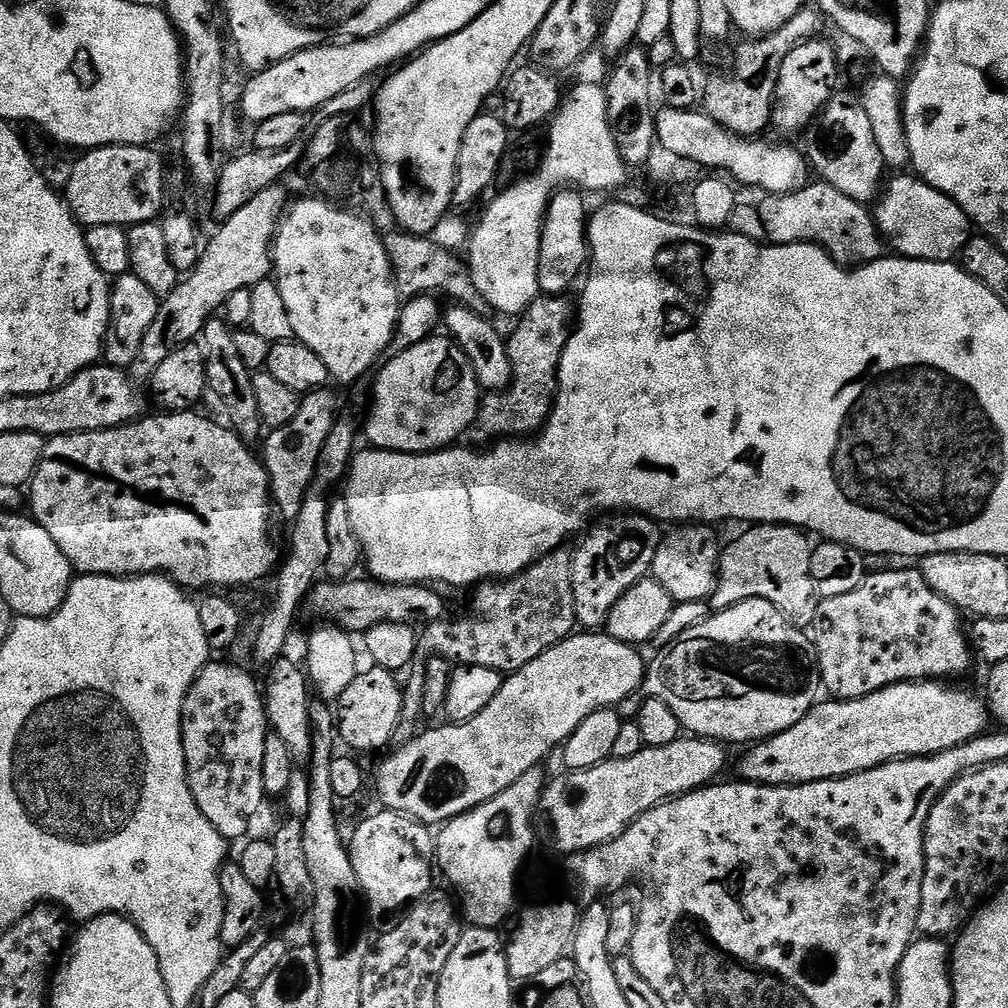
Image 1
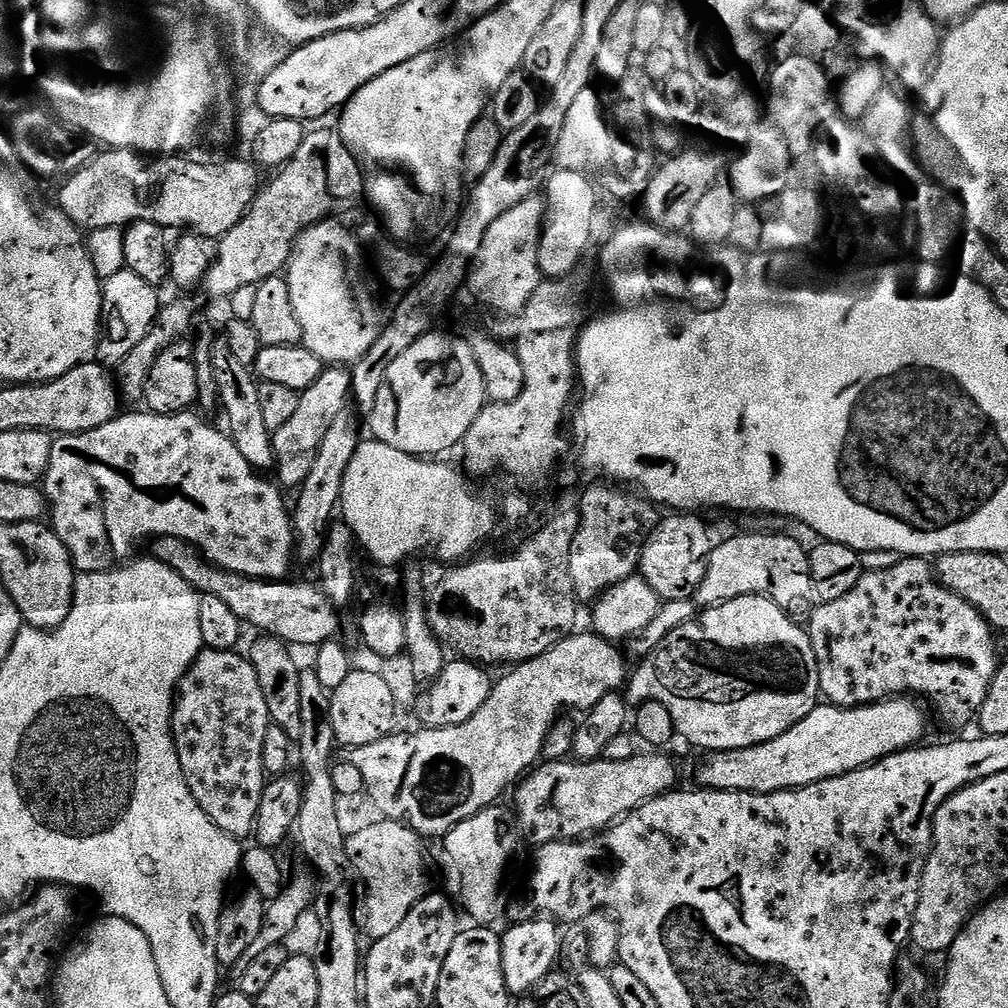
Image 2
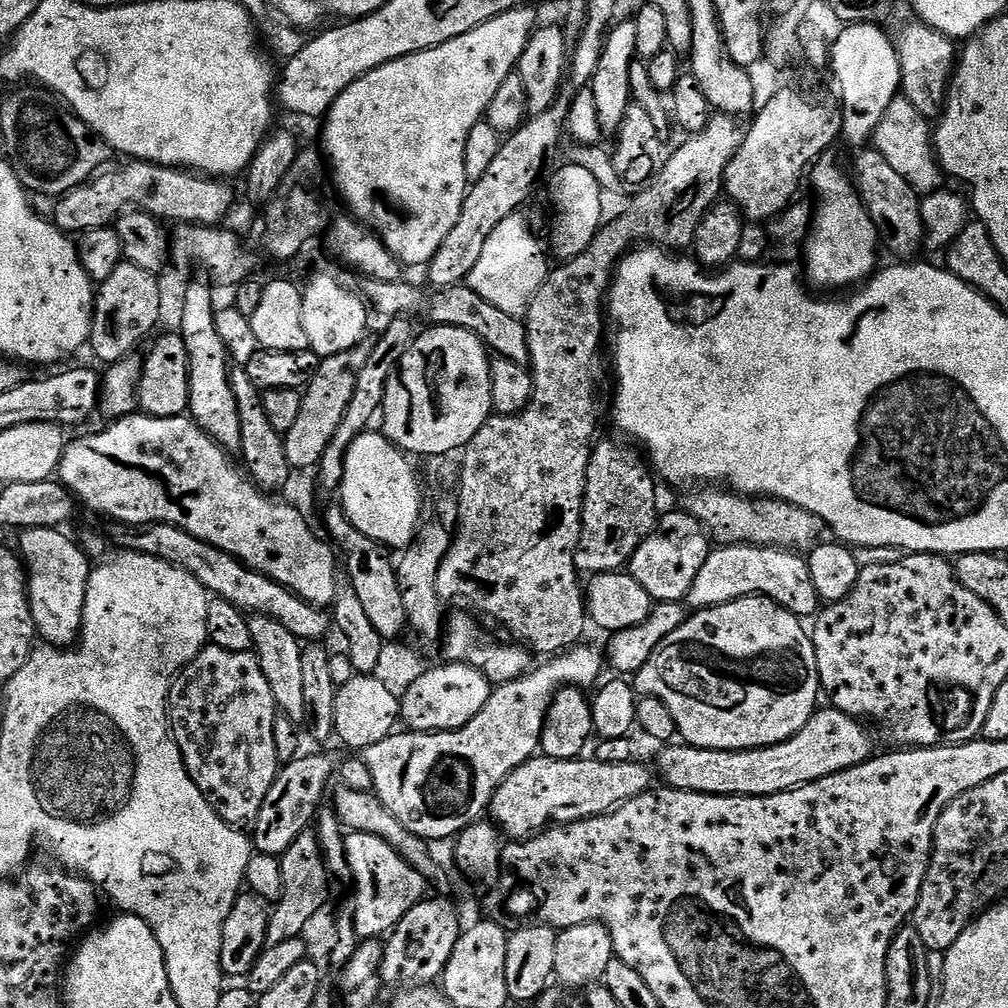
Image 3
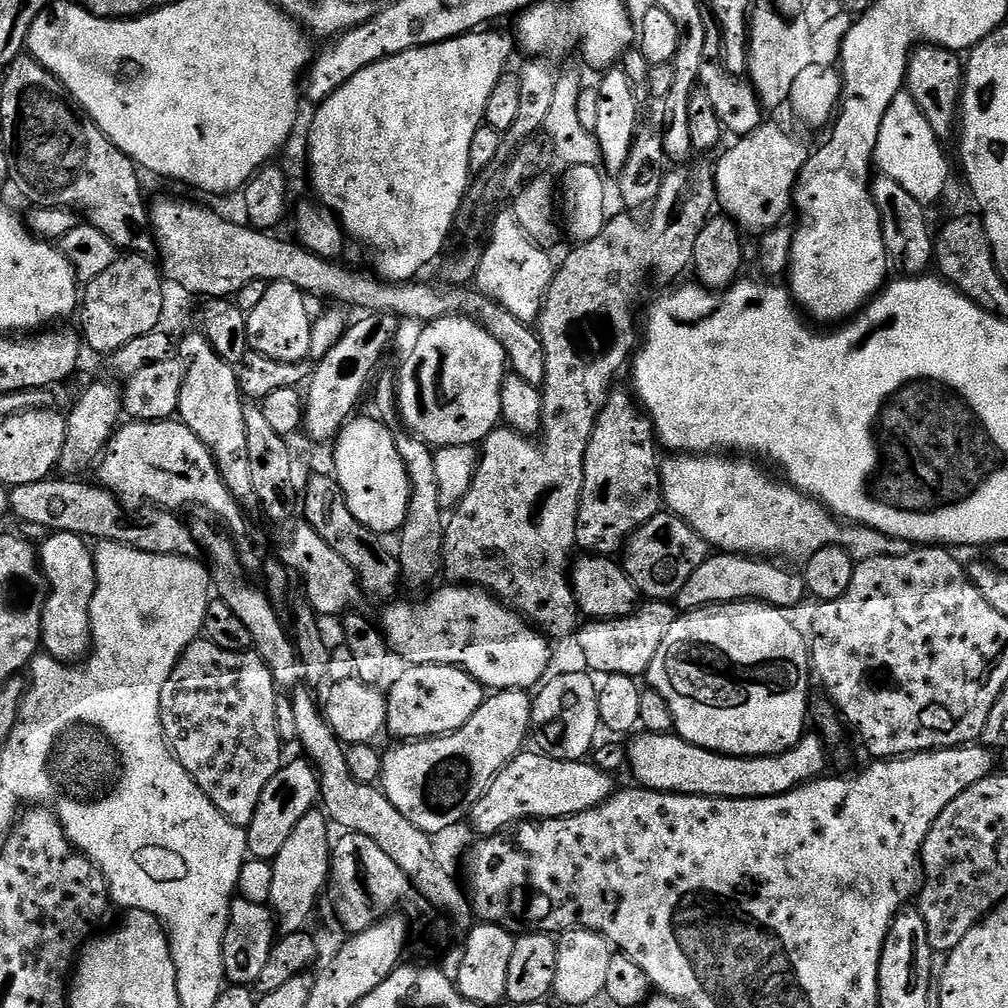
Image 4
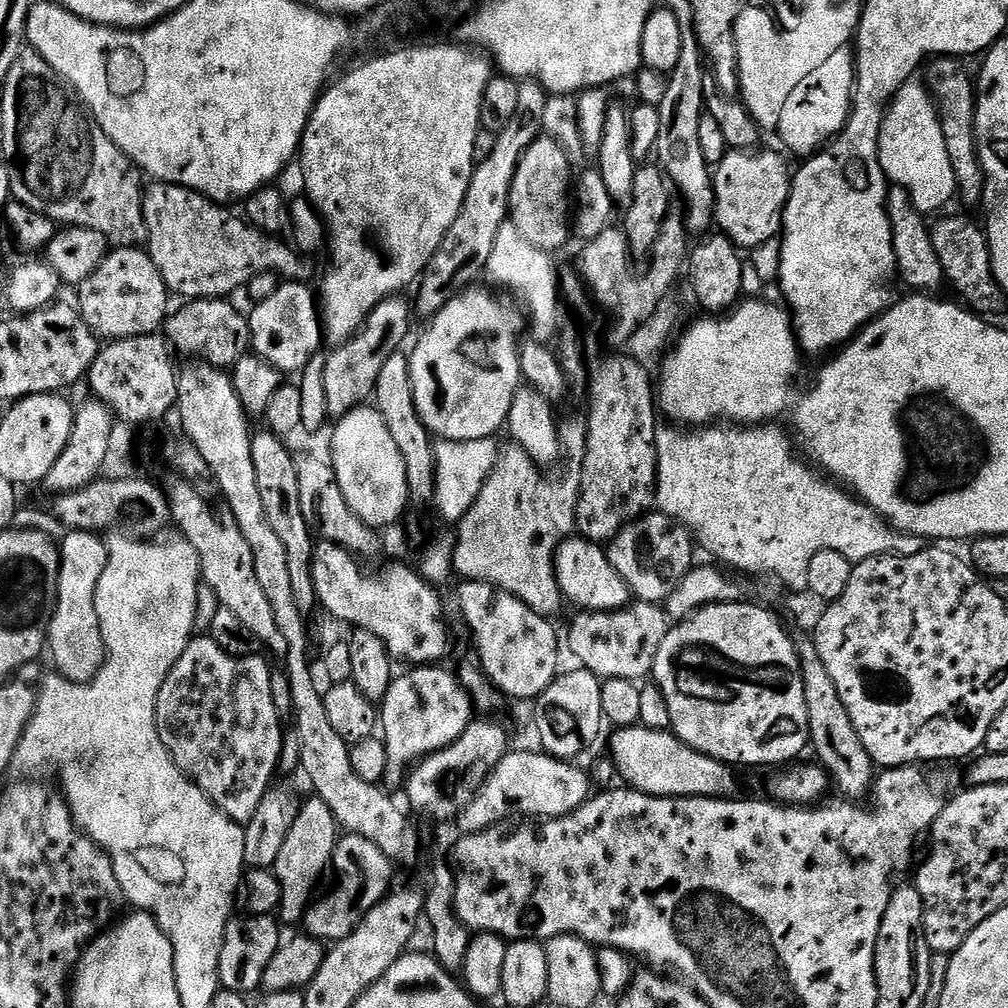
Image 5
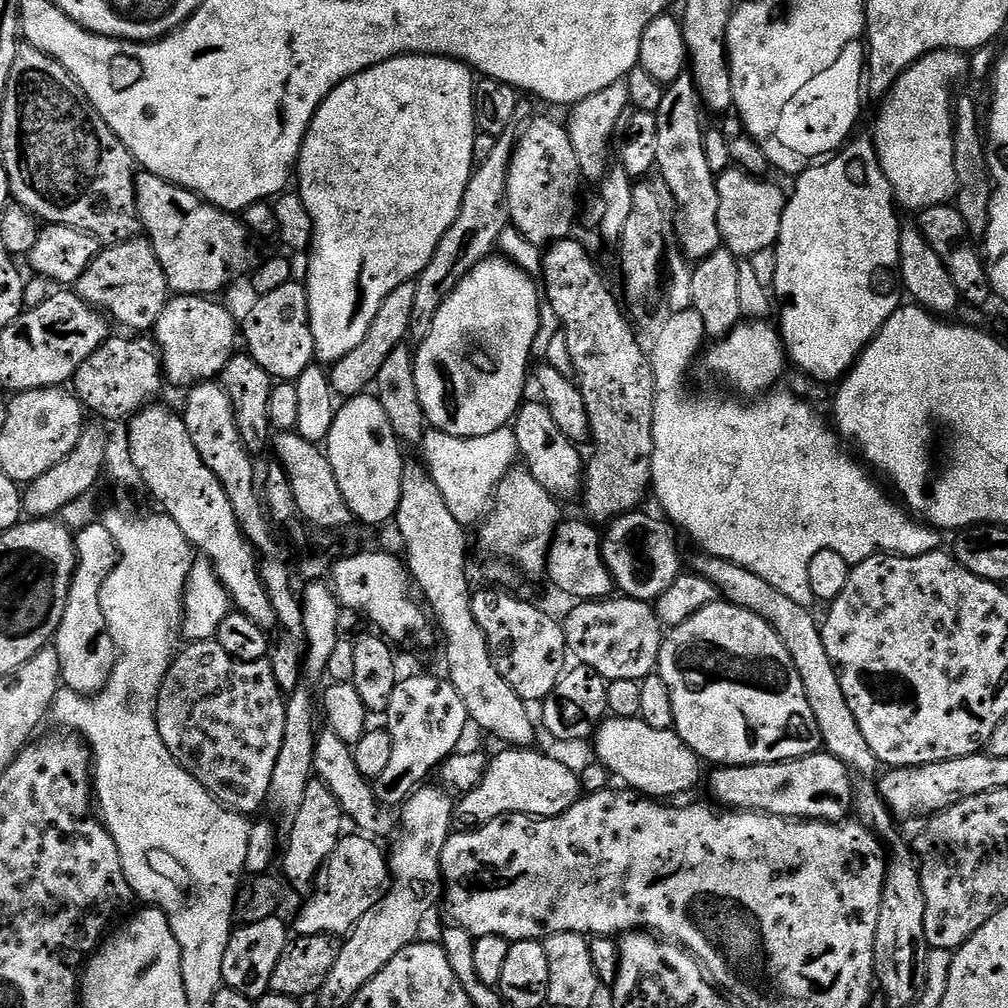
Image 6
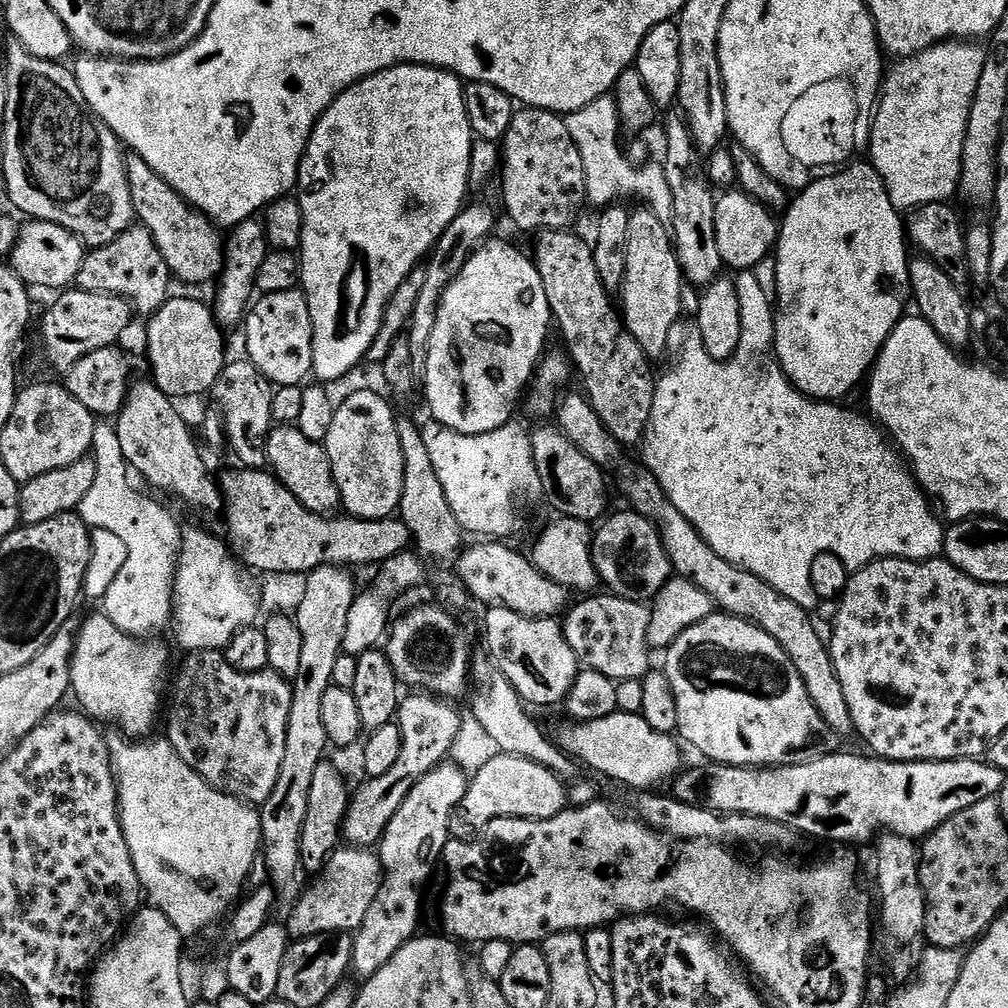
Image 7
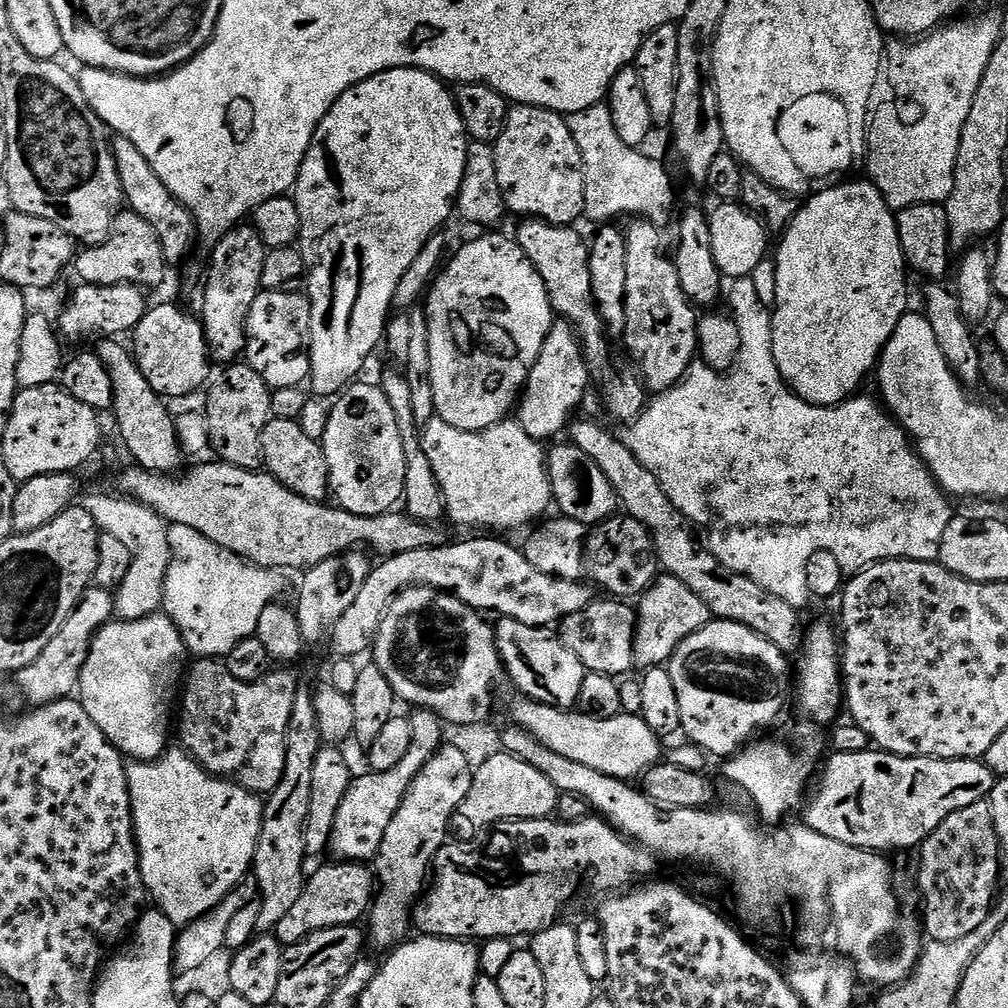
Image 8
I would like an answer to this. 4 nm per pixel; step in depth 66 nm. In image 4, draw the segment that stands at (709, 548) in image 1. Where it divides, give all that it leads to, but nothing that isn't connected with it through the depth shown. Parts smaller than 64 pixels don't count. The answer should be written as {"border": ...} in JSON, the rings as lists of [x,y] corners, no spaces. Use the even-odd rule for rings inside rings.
{"border":[[[661,510],[636,531],[622,549],[622,567],[637,593],[648,600],[671,601],[686,586],[686,578],[706,558],[706,545],[700,535],[682,518]]]}

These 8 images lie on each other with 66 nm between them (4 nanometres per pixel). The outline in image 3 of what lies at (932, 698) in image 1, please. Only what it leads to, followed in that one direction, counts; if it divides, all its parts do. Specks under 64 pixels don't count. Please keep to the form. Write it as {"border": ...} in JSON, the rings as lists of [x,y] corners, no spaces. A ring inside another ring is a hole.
{"border":[[[828,706],[825,709],[825,712],[823,710],[815,711],[802,730],[798,730],[786,742],[778,742],[774,746],[743,748],[737,752],[716,750],[715,748],[694,748],[683,742],[665,747],[668,749],[660,756],[660,776],[664,779],[661,781],[670,788],[677,788],[683,792],[710,794],[714,798],[718,796],[773,796],[832,776],[835,772],[865,764],[874,752],[872,736],[863,728],[865,725],[857,717],[847,716],[846,713],[839,712],[836,708]]]}

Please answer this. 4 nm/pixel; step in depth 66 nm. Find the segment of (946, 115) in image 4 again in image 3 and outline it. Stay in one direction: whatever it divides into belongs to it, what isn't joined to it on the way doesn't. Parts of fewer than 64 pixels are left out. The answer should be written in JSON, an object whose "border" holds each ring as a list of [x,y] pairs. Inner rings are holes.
{"border":[[[915,18],[909,20],[909,24],[902,25],[900,33],[894,36],[900,63],[900,91],[903,99],[908,100],[920,116],[936,118],[943,113],[948,85],[956,71],[958,44],[951,36],[942,35],[929,24],[921,24]]]}

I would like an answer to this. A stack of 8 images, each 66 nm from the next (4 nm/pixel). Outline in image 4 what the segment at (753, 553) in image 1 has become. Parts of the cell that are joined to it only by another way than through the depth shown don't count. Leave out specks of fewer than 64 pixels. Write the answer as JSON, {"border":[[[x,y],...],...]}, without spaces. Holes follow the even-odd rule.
{"border":[[[712,554],[686,578],[686,586],[674,597],[674,604],[680,610],[695,610],[714,604],[735,604],[737,602],[759,602],[771,604],[781,610],[789,610],[806,596],[804,581],[799,575],[791,576],[779,563],[768,558],[753,558],[739,554]]]}

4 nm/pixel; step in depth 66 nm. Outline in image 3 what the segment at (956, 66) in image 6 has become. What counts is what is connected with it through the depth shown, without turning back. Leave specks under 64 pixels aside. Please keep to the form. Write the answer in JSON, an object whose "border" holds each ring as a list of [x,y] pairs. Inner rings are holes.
{"border":[[[897,98],[890,102],[890,108],[886,114],[882,114],[882,122],[878,122],[878,130],[874,137],[874,147],[910,182],[910,186],[921,194],[935,192],[941,187],[940,176],[942,169],[934,153],[934,132],[929,121],[910,106],[910,102],[903,98]]]}

